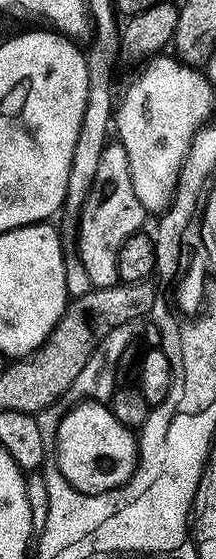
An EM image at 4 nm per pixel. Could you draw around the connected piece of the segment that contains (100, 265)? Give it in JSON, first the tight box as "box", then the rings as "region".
{"box":[74,141,145,288],"region":[[[118,141],[108,142],[101,153],[92,187],[88,191],[88,196],[85,197],[83,207],[77,214],[79,236],[75,239],[76,248],[74,247],[74,250],[77,252],[81,264],[85,265],[93,288],[113,287],[119,283],[117,253],[121,250],[122,243],[129,237],[133,237],[133,233],[144,230],[143,218],[145,218],[143,206],[141,201],[137,201],[137,193],[133,193],[133,177],[129,177],[129,157],[125,157],[125,149]]]}

